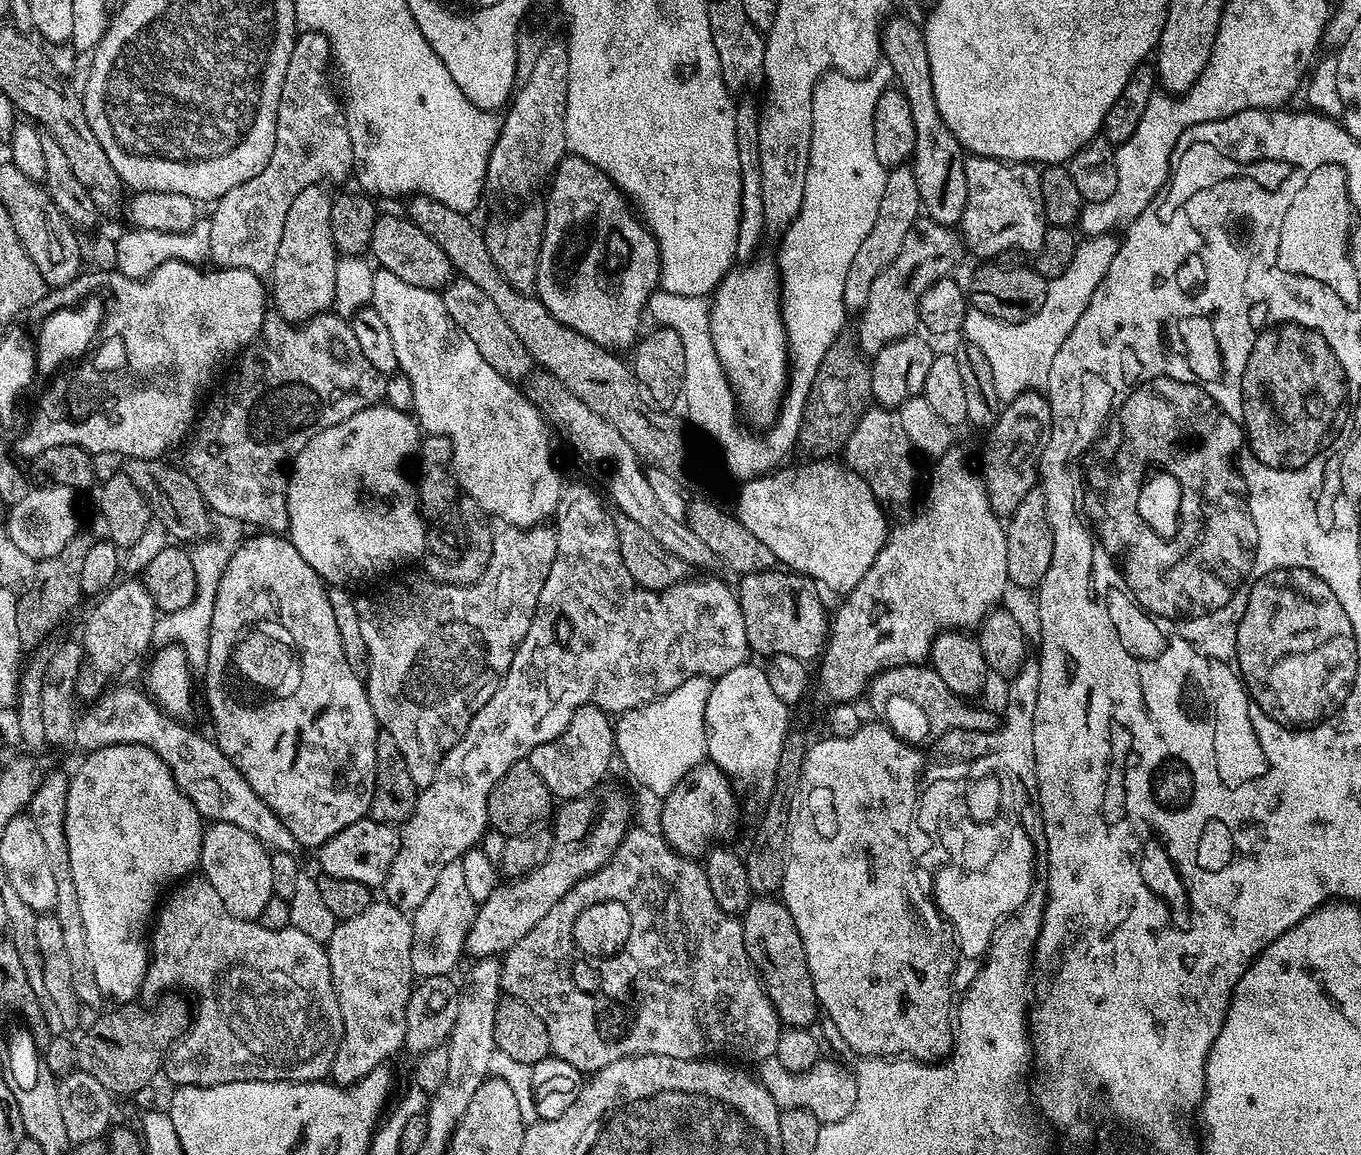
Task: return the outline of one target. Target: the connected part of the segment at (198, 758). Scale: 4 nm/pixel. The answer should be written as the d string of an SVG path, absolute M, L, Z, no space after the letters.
M128 686L109 690L103 693L94 710L95 743L146 745L164 759L172 754L177 758L176 764L174 760L173 776L179 787L194 802L201 817L212 822L238 826L275 851L293 853L297 849L296 839L290 834L290 830L258 798L246 778L243 778L241 772L219 748L214 746L210 750L204 750L203 736L166 714L145 691L140 692Z

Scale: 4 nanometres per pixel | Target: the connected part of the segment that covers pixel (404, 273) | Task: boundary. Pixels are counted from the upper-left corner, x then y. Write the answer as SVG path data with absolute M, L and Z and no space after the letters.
M381 215L377 219L368 243L371 259L380 268L390 270L395 276L402 278L402 282L410 282L410 286L433 290L443 289L444 285L454 276L450 258L446 258L442 246L438 246L434 238L430 238L411 220L403 215L400 216Z

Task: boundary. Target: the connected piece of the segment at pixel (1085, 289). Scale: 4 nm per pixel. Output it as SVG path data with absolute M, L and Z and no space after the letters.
M1112 234L1081 239L1068 269L1049 283L1046 302L1042 302L1040 311L1019 324L995 320L974 306L969 307L964 315L963 339L978 346L978 350L986 354L990 370L994 370L994 390L998 390L1001 402L1018 398L1018 394L1029 390L1047 389L1050 362L1054 362L1058 346L1066 342L1066 334L1074 330L1078 318L1082 318L1082 310L1090 306L1094 290L1098 290L1102 278L1108 273L1110 262L1114 262L1114 254L1118 254L1119 249L1120 240Z

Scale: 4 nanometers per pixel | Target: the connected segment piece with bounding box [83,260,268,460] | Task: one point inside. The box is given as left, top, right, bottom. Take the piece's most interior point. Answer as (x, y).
(182, 325)

